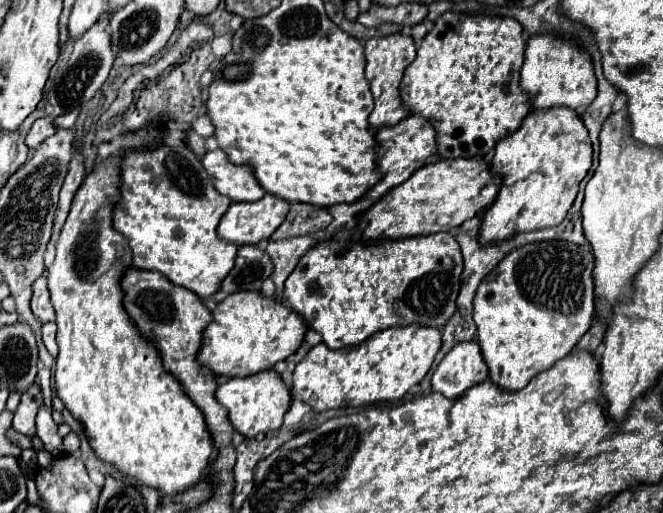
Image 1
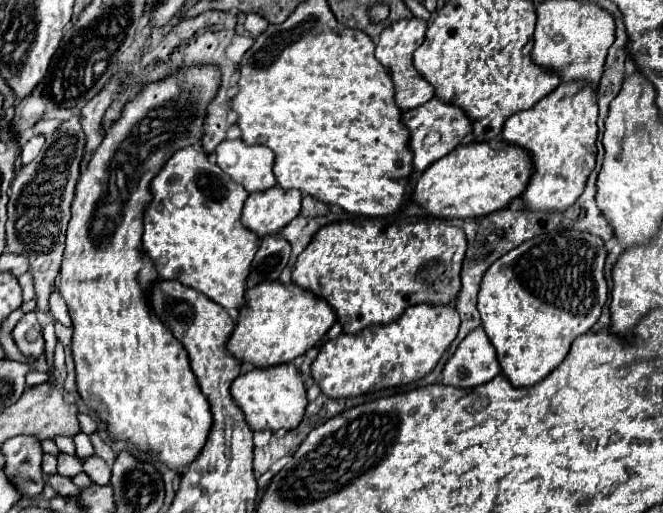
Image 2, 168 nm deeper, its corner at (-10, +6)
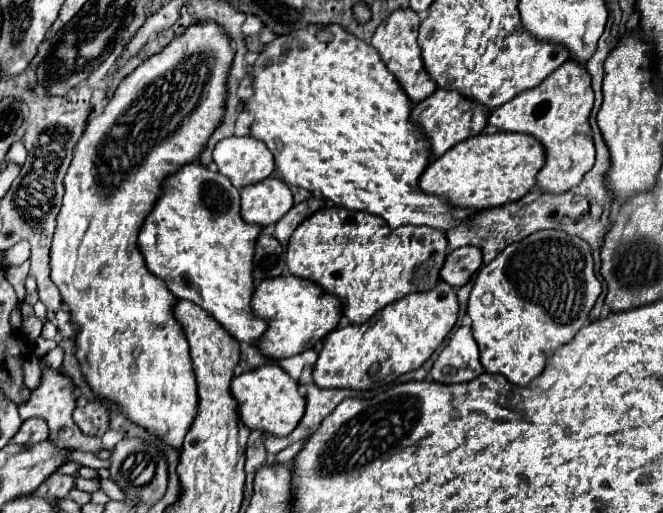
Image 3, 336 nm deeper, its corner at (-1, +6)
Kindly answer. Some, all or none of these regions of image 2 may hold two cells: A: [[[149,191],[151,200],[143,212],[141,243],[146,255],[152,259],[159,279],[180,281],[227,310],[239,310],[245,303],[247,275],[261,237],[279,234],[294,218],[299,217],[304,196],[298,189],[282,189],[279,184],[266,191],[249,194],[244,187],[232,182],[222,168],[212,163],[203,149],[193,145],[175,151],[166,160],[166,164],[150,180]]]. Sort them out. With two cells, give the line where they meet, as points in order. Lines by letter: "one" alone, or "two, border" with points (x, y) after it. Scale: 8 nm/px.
A: two, border (248, 193), (242, 205), (240, 222), (260, 238)

